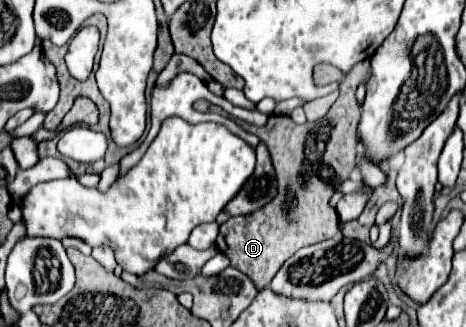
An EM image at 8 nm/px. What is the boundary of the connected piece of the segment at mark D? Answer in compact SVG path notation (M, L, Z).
M361 63L361 65L355 65L351 73L337 77L337 81L341 83L339 85L341 95L333 103L333 107L329 109L329 113L319 123L297 125L291 117L283 115L283 117L271 117L265 127L253 129L253 133L259 135L259 139L265 141L267 147L269 147L269 153L271 153L271 159L273 159L273 165L275 165L275 171L277 171L277 183L281 185L279 187L281 191L263 209L253 211L251 215L231 217L227 223L223 223L219 239L217 239L217 247L229 257L229 261L231 261L233 267L239 267L245 275L253 277L253 281L257 281L259 289L263 289L263 287L267 287L271 283L271 279L275 277L275 273L285 263L285 259L291 257L297 249L313 245L313 243L319 243L319 241L325 241L325 239L329 239L329 237L333 237L333 235L339 233L341 219L337 215L337 209L331 207L329 201L331 201L335 189L345 179L349 179L349 173L353 171L355 143L357 143L357 125L359 125L359 117L361 117L359 105L355 101L355 91L357 91L357 87L361 83L367 83L367 79L371 75L369 71L371 71L369 63Z

